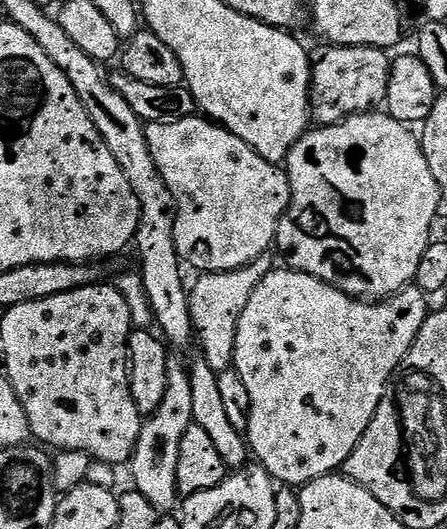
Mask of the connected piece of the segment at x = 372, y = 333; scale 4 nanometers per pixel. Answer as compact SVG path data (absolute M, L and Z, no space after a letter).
M288 266L280 268L269 272L267 278L263 278L263 282L255 286L251 294L251 302L247 302L239 318L239 326L235 334L233 368L239 374L239 378L243 378L243 386L247 386L247 394L251 394L251 418L247 443L252 459L264 467L278 485L304 486L310 484L315 478L336 473L347 462L355 446L359 446L359 438L363 438L367 426L371 426L371 418L375 418L375 410L379 410L379 402L387 390L389 379L397 373L397 368L403 362L407 350L411 350L415 342L415 334L419 334L419 326L423 326L423 322L429 316L431 305L429 305L430 297L427 293L416 286L400 288L394 296L386 296L376 302L370 302L365 298L349 296L311 274L294 272Z

